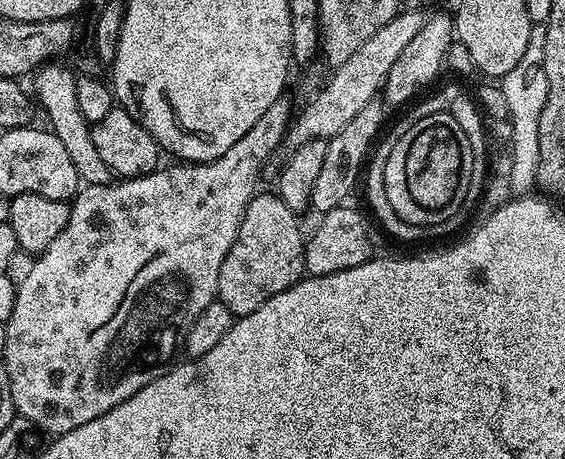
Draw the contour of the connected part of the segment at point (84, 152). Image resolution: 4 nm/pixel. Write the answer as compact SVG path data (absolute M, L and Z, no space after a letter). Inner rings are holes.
M47 63L33 74L33 96L36 98L41 112L43 109L47 119L50 120L48 122L50 132L54 133L56 139L60 139L60 143L64 143L64 148L68 150L68 156L72 158L72 163L76 167L79 182L83 186L108 185L112 180L110 168L108 163L104 163L96 143L92 143L91 122L86 121L84 115L80 115L80 105L76 103L75 74L70 74L64 66L58 64L62 63Z

